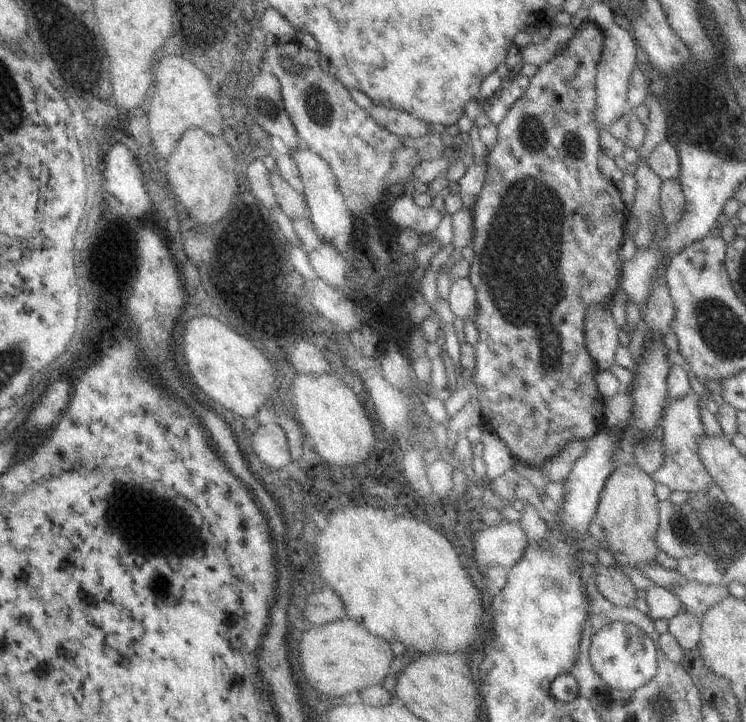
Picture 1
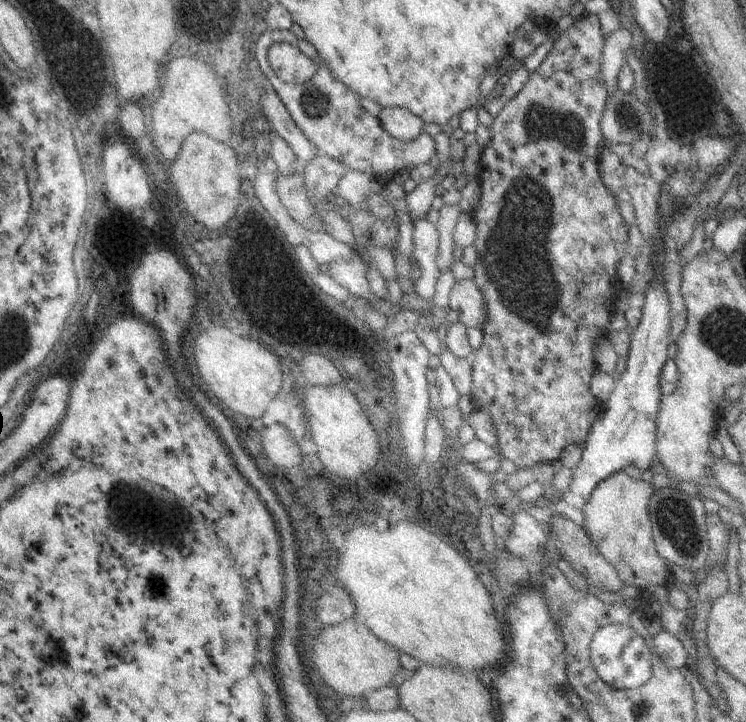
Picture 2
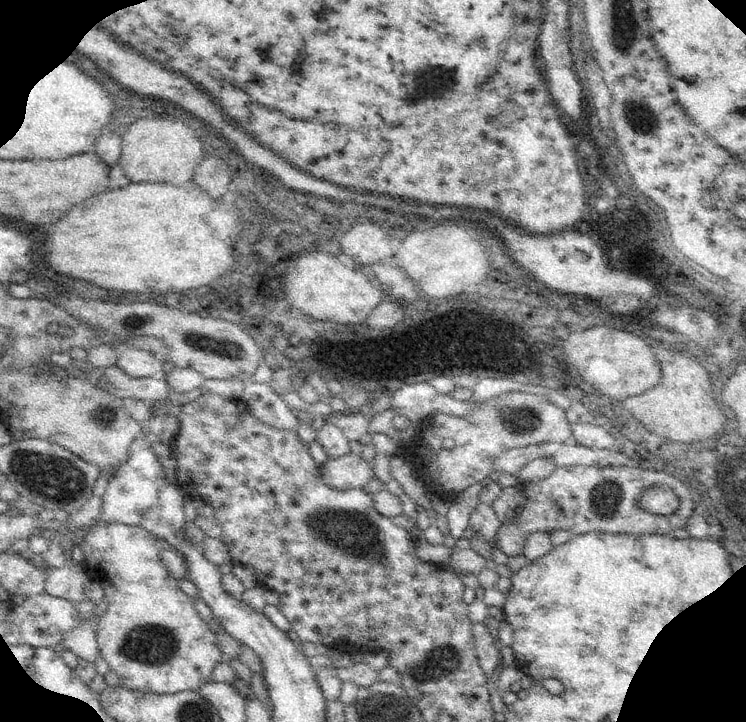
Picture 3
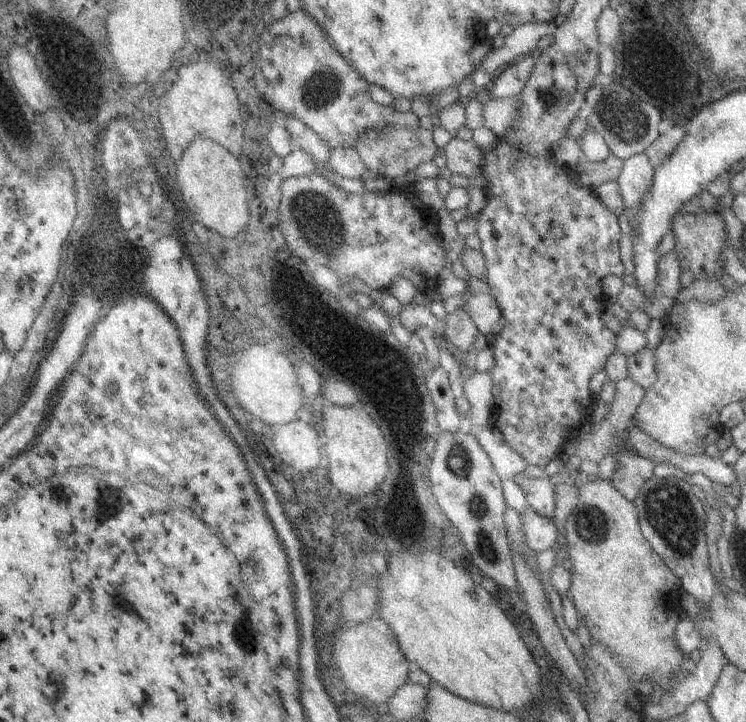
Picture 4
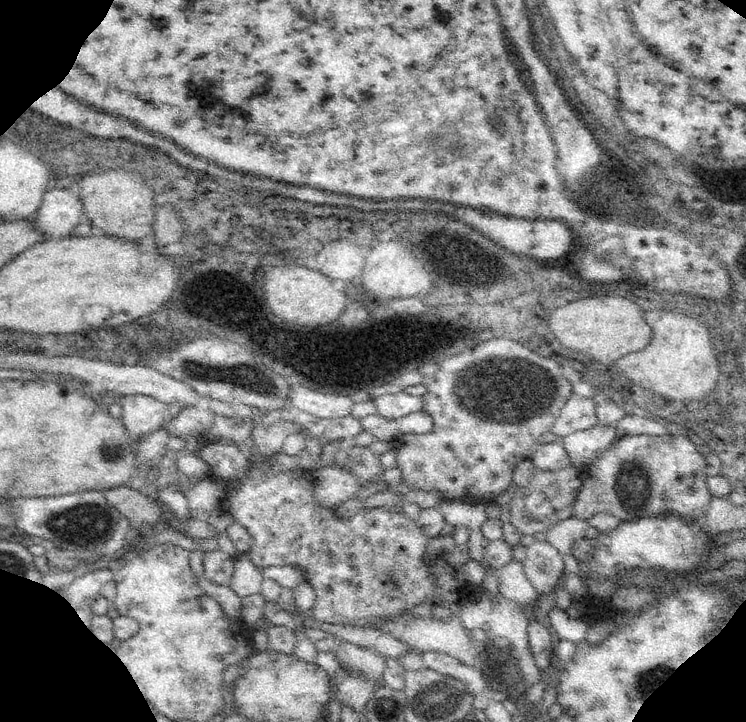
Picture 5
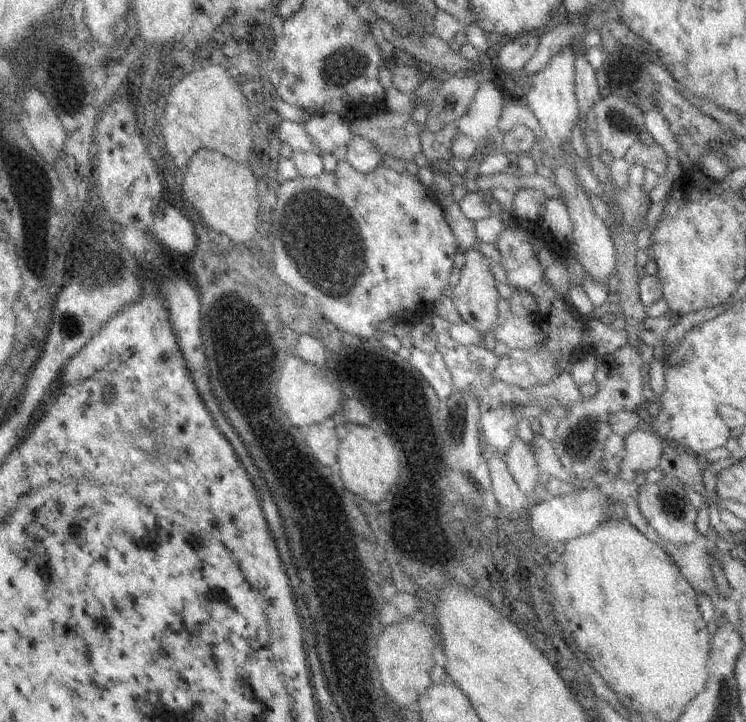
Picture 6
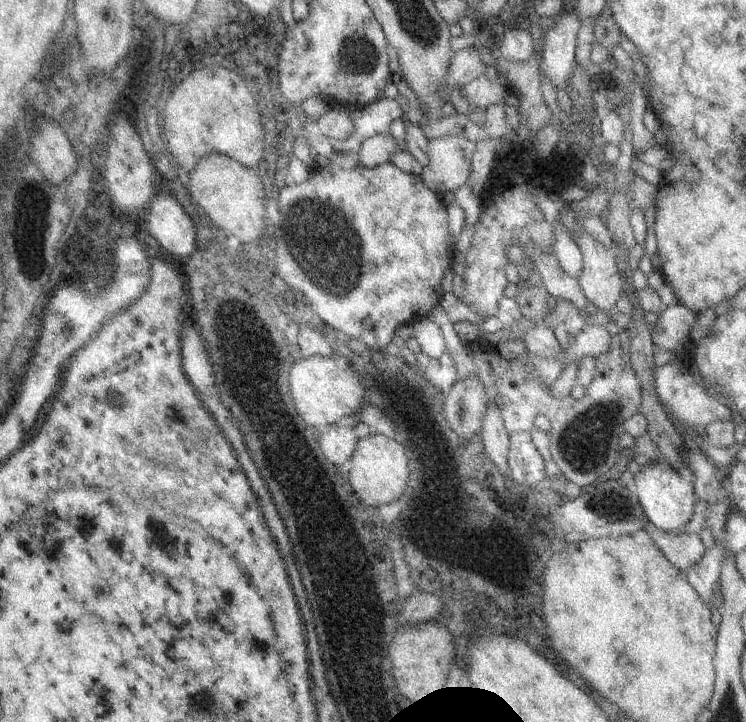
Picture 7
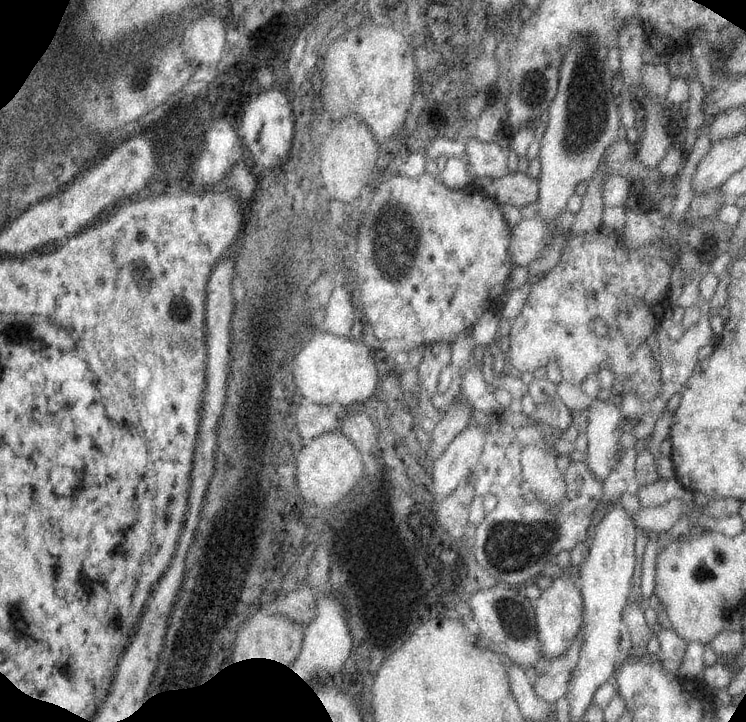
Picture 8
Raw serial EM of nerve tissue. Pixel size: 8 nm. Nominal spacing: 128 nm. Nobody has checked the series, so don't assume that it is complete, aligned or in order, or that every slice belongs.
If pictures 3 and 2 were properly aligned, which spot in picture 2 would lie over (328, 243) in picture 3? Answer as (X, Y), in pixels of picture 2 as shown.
(316, 474)

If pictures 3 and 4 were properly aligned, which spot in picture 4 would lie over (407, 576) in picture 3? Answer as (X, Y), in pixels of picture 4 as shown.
(509, 191)

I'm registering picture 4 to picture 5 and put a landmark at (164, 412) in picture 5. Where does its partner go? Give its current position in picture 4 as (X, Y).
(532, 506)

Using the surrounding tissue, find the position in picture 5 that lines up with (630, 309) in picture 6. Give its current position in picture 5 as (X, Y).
(272, 603)

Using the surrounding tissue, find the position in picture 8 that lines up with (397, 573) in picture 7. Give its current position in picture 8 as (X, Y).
(282, 554)

